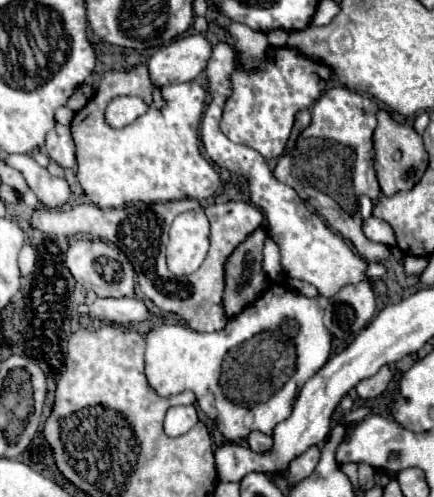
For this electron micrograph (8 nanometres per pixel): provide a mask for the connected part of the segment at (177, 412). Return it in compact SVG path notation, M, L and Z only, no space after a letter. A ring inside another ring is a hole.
M174 406L164 418L164 432L168 436L182 436L198 422L194 406Z

